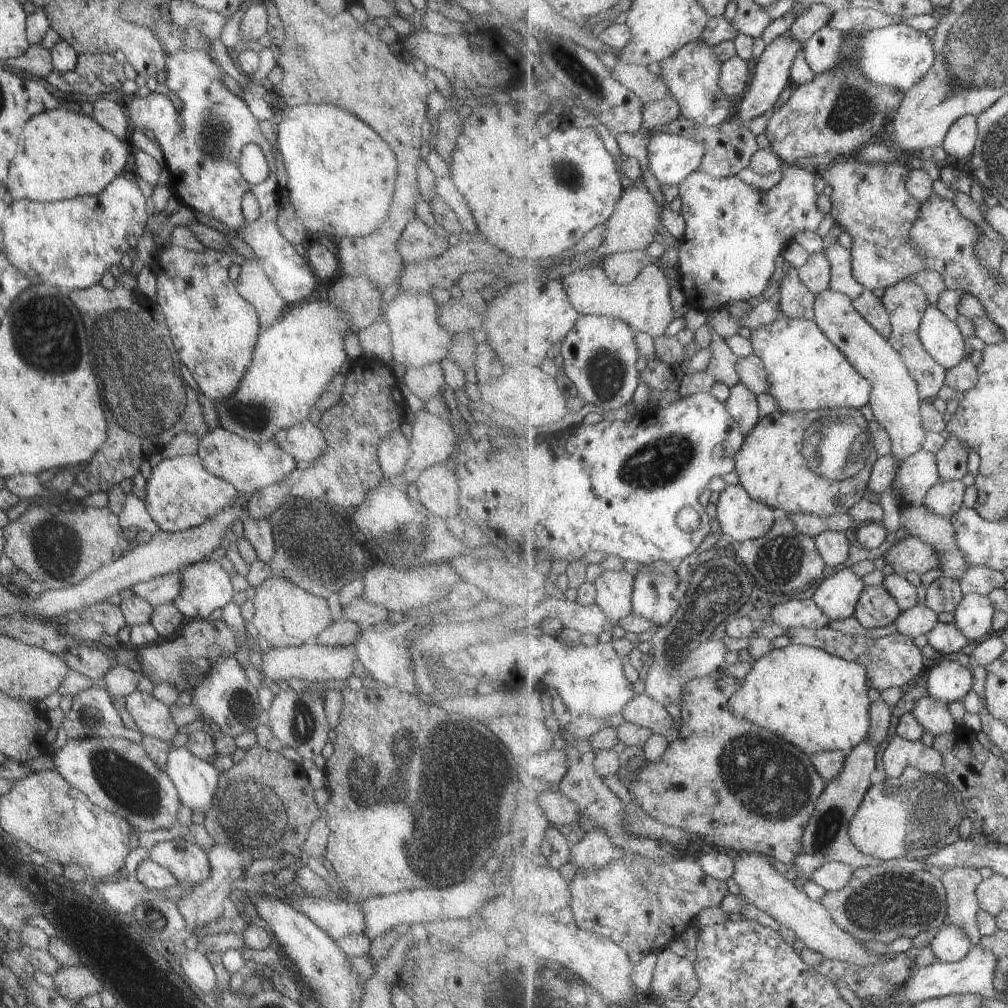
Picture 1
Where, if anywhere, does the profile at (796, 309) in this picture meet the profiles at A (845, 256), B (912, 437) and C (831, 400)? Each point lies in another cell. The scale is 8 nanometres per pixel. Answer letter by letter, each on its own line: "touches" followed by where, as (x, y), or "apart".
A: apart
B: touches (813, 305)
C: touches (798, 316)

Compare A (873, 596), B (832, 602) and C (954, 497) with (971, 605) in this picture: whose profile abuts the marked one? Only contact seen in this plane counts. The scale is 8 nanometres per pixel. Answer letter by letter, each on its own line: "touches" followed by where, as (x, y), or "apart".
A: apart
B: apart
C: apart

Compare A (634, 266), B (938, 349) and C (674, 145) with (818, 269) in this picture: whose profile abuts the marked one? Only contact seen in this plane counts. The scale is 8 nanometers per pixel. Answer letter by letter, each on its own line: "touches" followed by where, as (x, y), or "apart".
A: apart
B: apart
C: apart

